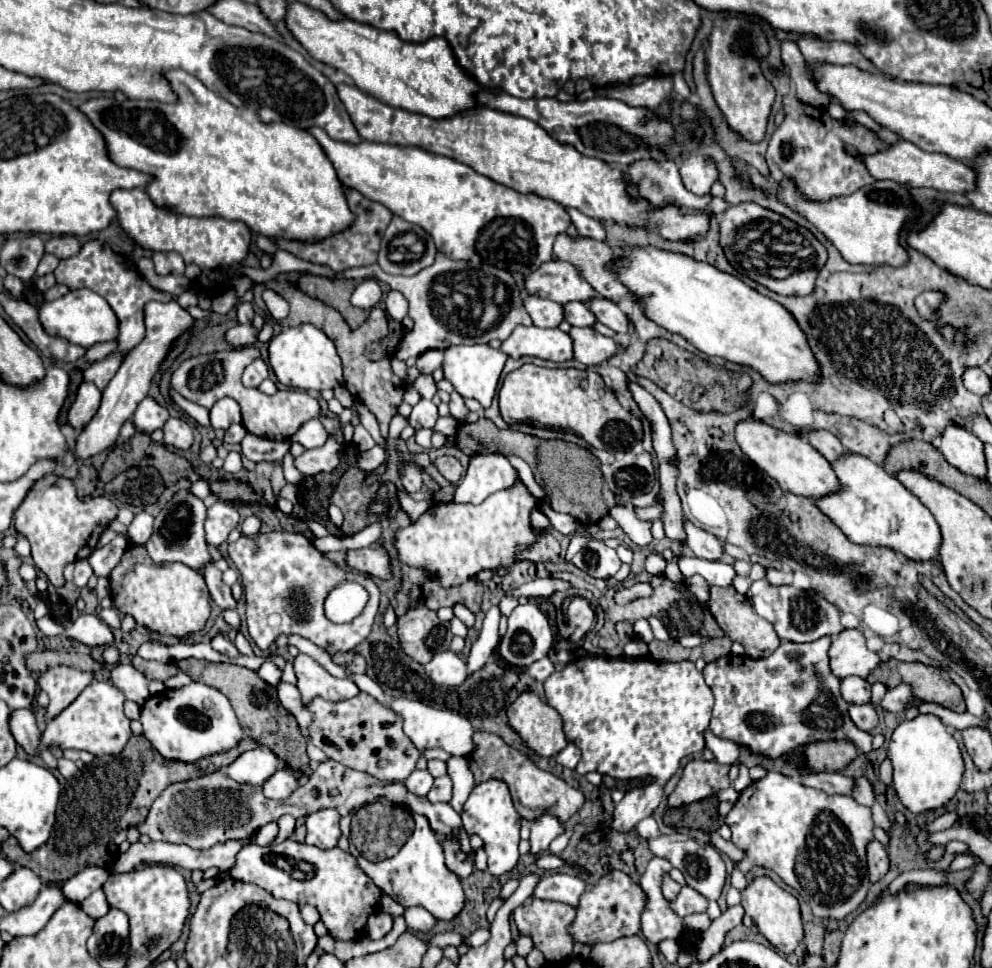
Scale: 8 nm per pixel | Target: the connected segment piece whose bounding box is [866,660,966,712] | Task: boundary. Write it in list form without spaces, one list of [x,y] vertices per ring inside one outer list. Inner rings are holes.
[[[888,660],[888,662],[880,662],[876,666],[874,672],[868,674],[866,678],[870,684],[872,682],[882,682],[884,686],[888,688],[894,688],[898,684],[908,684],[912,688],[912,694],[918,696],[920,700],[924,702],[934,702],[934,704],[940,704],[944,708],[950,708],[954,712],[964,712],[966,706],[964,706],[964,696],[960,692],[960,688],[950,680],[948,672],[942,670],[942,668],[934,668],[934,666],[926,666],[926,664],[920,664],[920,662],[900,662],[900,660]]]

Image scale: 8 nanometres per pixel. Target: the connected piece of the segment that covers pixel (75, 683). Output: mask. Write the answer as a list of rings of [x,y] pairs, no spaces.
[[[56,666],[42,672],[38,684],[50,696],[50,704],[46,708],[46,722],[56,718],[64,708],[68,708],[92,680],[94,672],[82,672],[70,666]]]

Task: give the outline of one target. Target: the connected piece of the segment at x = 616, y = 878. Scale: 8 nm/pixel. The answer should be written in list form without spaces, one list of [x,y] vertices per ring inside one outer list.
[[[610,870],[580,896],[580,902],[576,906],[576,916],[568,926],[568,932],[574,938],[574,942],[582,942],[588,946],[600,942],[612,942],[624,936],[636,936],[640,934],[642,928],[640,916],[644,910],[646,910],[646,894],[642,886],[634,882],[626,872]]]

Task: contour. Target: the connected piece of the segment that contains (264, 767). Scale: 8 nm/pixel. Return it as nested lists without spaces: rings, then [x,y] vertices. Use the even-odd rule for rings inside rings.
[[[254,748],[244,754],[240,754],[228,768],[226,774],[236,782],[246,784],[262,784],[266,778],[270,778],[278,766],[284,766],[284,762],[268,748]]]

